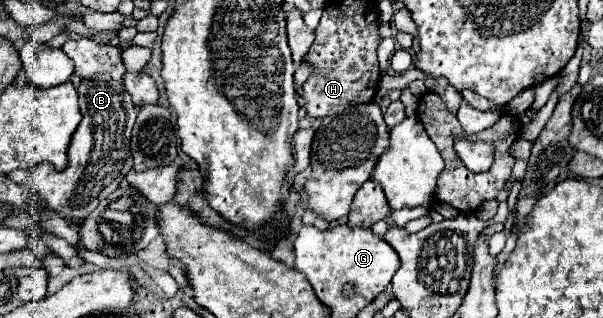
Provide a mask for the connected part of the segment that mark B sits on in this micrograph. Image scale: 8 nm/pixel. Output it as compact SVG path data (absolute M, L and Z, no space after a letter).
M109 76L81 80L77 92L83 120L69 144L69 166L63 172L51 172L49 164L41 164L41 168L35 168L35 174L39 176L37 194L45 206L63 218L69 218L73 226L81 228L85 216L89 216L89 212L95 210L95 206L123 182L125 174L133 166L129 142L137 118L137 108L133 106L131 96L125 94L123 84L113 82Z

